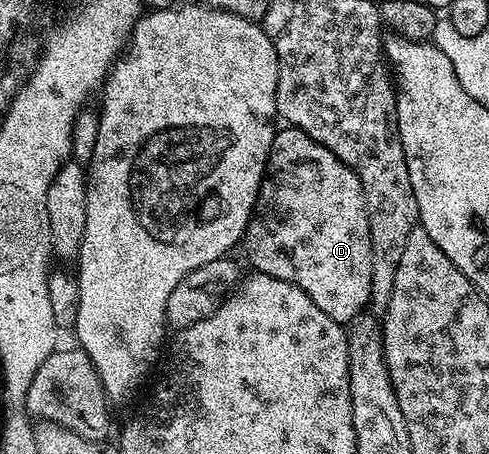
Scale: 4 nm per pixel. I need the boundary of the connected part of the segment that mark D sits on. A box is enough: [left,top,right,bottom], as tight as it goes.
[246,126,373,326]

